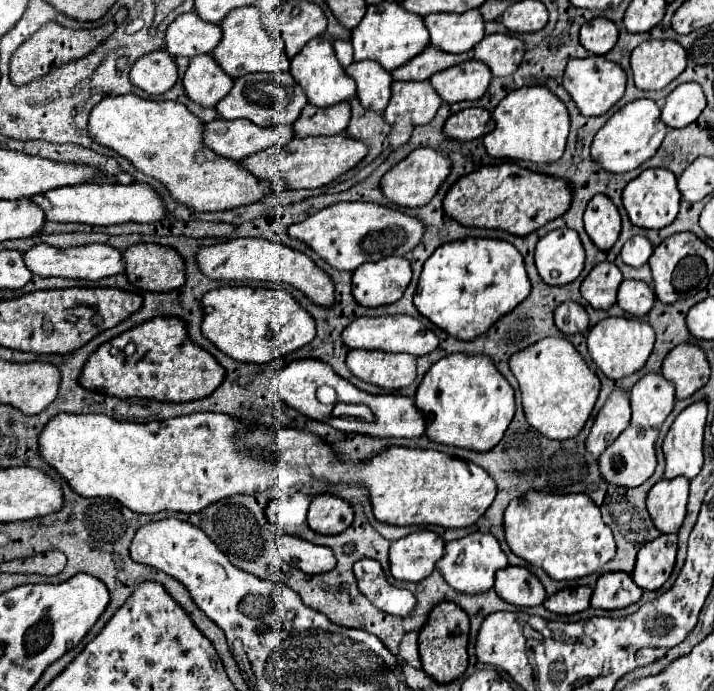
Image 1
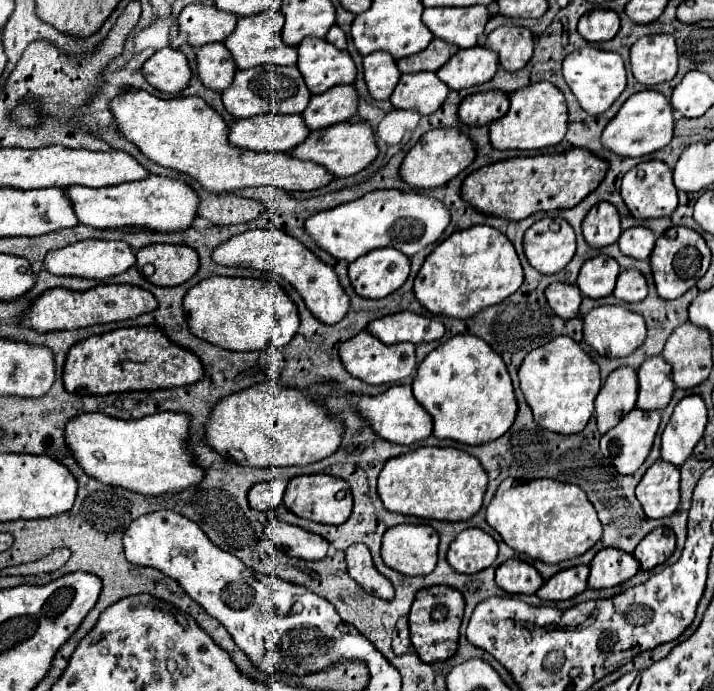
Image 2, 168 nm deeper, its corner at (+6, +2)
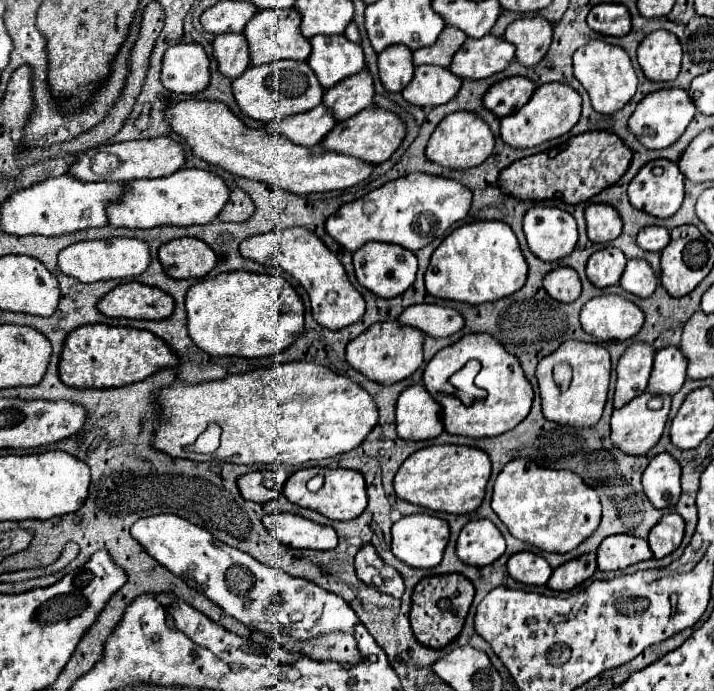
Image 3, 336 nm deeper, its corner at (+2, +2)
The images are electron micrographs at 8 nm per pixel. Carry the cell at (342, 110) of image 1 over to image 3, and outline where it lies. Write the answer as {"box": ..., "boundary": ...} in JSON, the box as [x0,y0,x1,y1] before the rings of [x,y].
{"box":[322,70,374,122],"boundary":[[[364,70],[328,88],[324,92],[322,104],[334,114],[336,122],[340,122],[372,106],[372,98],[374,98],[374,82],[372,82],[372,76]]]}

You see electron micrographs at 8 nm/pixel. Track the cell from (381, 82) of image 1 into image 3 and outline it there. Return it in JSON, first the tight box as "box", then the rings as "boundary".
{"box":[378,44,414,92],"boundary":[[[402,44],[388,46],[378,54],[378,74],[388,92],[402,92],[414,74],[412,52]]]}

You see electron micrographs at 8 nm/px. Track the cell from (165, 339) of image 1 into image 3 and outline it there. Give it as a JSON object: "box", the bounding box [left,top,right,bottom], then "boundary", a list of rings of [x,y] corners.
{"box":[60,326,180,388],"boundary":[[[80,326],[66,338],[60,358],[60,378],[72,388],[120,388],[140,382],[160,370],[176,368],[180,360],[164,340],[146,330],[120,326]]]}

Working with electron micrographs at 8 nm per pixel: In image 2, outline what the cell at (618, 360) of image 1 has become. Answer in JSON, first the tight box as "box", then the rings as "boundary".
{"box":[584,306,646,358],"boundary":[[[596,306],[584,316],[584,340],[608,358],[632,354],[646,338],[644,318],[624,306]]]}

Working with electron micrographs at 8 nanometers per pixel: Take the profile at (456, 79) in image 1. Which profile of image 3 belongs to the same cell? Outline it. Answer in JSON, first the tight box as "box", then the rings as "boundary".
{"box":[450,34,514,80],"boundary":[[[492,34],[478,40],[468,38],[464,46],[454,54],[450,72],[462,80],[482,80],[508,68],[512,58],[514,46],[504,38],[496,38]]]}

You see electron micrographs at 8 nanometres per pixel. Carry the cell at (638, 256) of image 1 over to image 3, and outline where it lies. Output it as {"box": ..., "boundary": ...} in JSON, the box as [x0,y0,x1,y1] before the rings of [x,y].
{"box":[636,226,670,252],"boundary":[[[662,226],[642,228],[636,236],[636,244],[648,252],[662,252],[670,242],[670,232]]]}

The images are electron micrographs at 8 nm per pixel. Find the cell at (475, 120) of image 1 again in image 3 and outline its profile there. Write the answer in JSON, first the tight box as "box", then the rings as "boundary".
{"box":[482,76,536,118],"boundary":[[[522,76],[502,80],[484,94],[484,98],[482,98],[484,108],[490,110],[498,118],[508,116],[508,114],[516,112],[518,108],[522,108],[524,102],[530,100],[534,88],[536,88],[536,84],[532,84],[530,80],[524,80]]]}

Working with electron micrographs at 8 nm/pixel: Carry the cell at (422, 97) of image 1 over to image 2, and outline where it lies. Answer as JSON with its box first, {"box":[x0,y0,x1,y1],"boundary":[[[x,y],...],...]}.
{"box":[390,72,450,114],"boundary":[[[412,72],[400,76],[390,102],[394,108],[416,108],[420,114],[432,114],[444,104],[448,92],[450,88],[436,76],[436,72]]]}

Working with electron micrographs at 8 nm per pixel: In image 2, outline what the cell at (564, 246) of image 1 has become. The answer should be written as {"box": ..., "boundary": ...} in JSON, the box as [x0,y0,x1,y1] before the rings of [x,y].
{"box":[524,218,576,272],"boundary":[[[542,218],[526,230],[524,252],[538,272],[560,272],[576,252],[574,230],[564,218]]]}

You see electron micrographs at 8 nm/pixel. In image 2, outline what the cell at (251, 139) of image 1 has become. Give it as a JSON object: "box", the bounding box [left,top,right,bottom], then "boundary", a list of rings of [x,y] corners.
{"box":[230,114,310,152],"boundary":[[[262,114],[248,120],[236,120],[230,126],[230,142],[254,152],[290,152],[310,134],[300,114]]]}

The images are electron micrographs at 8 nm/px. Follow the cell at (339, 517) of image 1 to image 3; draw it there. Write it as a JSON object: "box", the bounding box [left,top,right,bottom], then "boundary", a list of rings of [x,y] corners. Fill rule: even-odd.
{"box":[284,468,368,520],"boundary":[[[304,468],[304,470],[298,470],[296,474],[292,474],[288,478],[284,494],[292,504],[316,510],[316,512],[320,512],[322,516],[326,516],[330,520],[352,520],[352,518],[360,516],[364,512],[366,504],[368,504],[366,484],[364,484],[362,474],[356,472],[356,470],[344,470],[344,468],[334,468],[334,470],[332,468]],[[316,474],[324,476],[324,486],[318,492],[310,492],[306,488],[306,484]]]}

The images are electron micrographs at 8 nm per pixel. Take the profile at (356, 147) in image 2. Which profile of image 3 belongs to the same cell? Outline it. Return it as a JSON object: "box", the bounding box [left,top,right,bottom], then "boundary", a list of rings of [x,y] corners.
{"box":[320,106,404,164],"boundary":[[[370,106],[370,108],[362,110],[360,114],[352,116],[350,120],[338,122],[324,136],[324,140],[320,144],[324,144],[326,150],[336,152],[336,154],[354,156],[354,158],[366,160],[370,164],[382,164],[382,162],[386,162],[396,152],[396,148],[400,146],[402,138],[404,138],[404,124],[402,124],[402,120],[396,114],[388,112],[388,110]]]}

